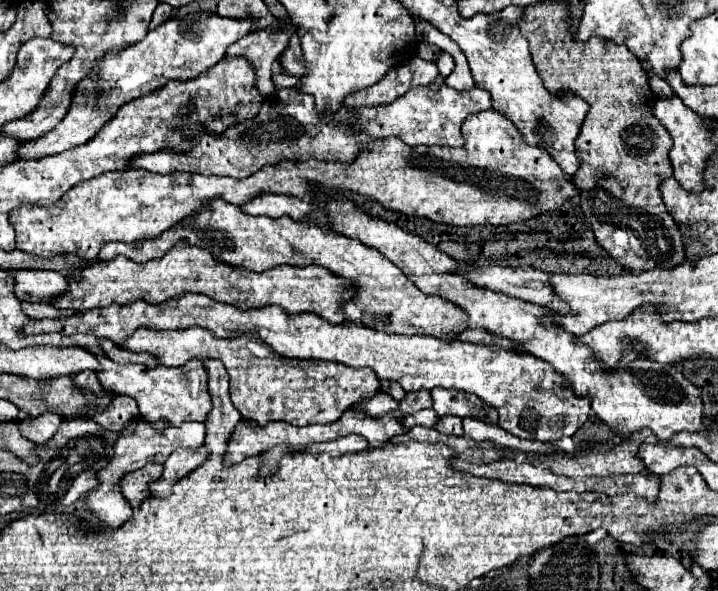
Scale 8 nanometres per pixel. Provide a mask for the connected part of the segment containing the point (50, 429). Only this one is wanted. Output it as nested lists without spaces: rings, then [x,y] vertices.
[[[44,413],[42,417],[24,419],[18,423],[22,435],[34,443],[50,441],[58,431],[58,425],[60,425],[60,417],[56,413]]]

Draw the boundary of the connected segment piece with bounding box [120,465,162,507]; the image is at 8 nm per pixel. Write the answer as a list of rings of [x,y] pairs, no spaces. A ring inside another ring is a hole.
[[[146,465],[120,481],[124,497],[130,501],[132,507],[140,507],[144,499],[150,497],[148,485],[162,477],[162,465]]]

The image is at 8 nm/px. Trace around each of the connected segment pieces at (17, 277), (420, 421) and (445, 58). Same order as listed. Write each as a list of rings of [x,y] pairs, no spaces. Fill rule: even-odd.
[[[16,269],[10,271],[14,277],[14,291],[20,301],[48,303],[66,291],[68,281],[58,271],[46,269]]]
[[[424,409],[424,411],[418,411],[416,415],[410,415],[410,417],[404,417],[404,427],[412,429],[414,425],[422,425],[422,427],[434,427],[438,421],[438,415],[434,413],[434,409]]]
[[[442,51],[442,53],[438,55],[436,65],[438,65],[438,69],[440,69],[440,75],[442,75],[442,77],[448,77],[448,75],[452,73],[452,69],[454,69],[454,59],[452,59],[452,55],[448,55],[446,51]]]

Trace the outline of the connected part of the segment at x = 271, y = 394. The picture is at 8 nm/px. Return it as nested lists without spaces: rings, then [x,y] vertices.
[[[198,327],[158,333],[154,333],[154,329],[138,329],[138,333],[134,333],[124,347],[138,353],[148,351],[168,367],[186,365],[190,359],[222,361],[230,375],[232,403],[242,417],[256,421],[260,427],[270,421],[286,421],[296,427],[310,423],[332,423],[354,403],[372,399],[380,389],[376,373],[368,367],[356,369],[316,359],[288,359],[274,353],[264,341],[258,341],[254,333],[246,333],[236,339],[216,339],[212,333]]]

